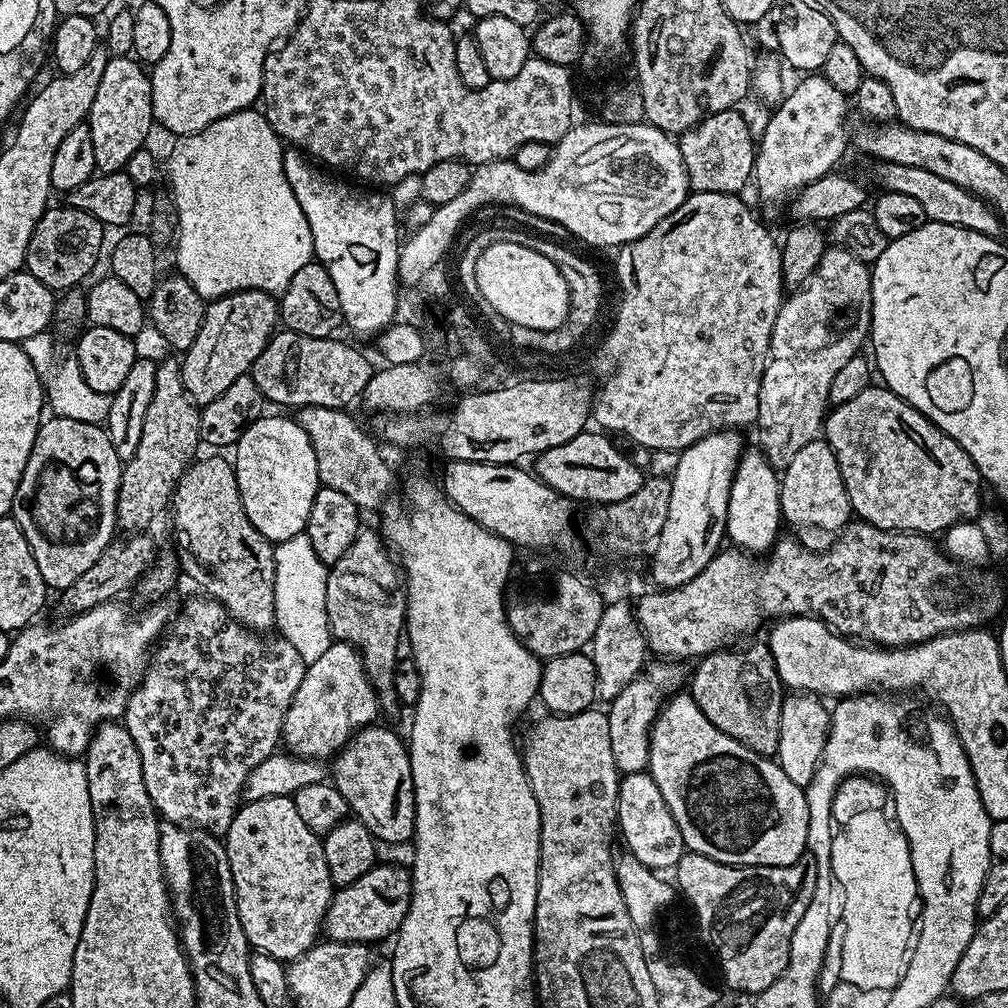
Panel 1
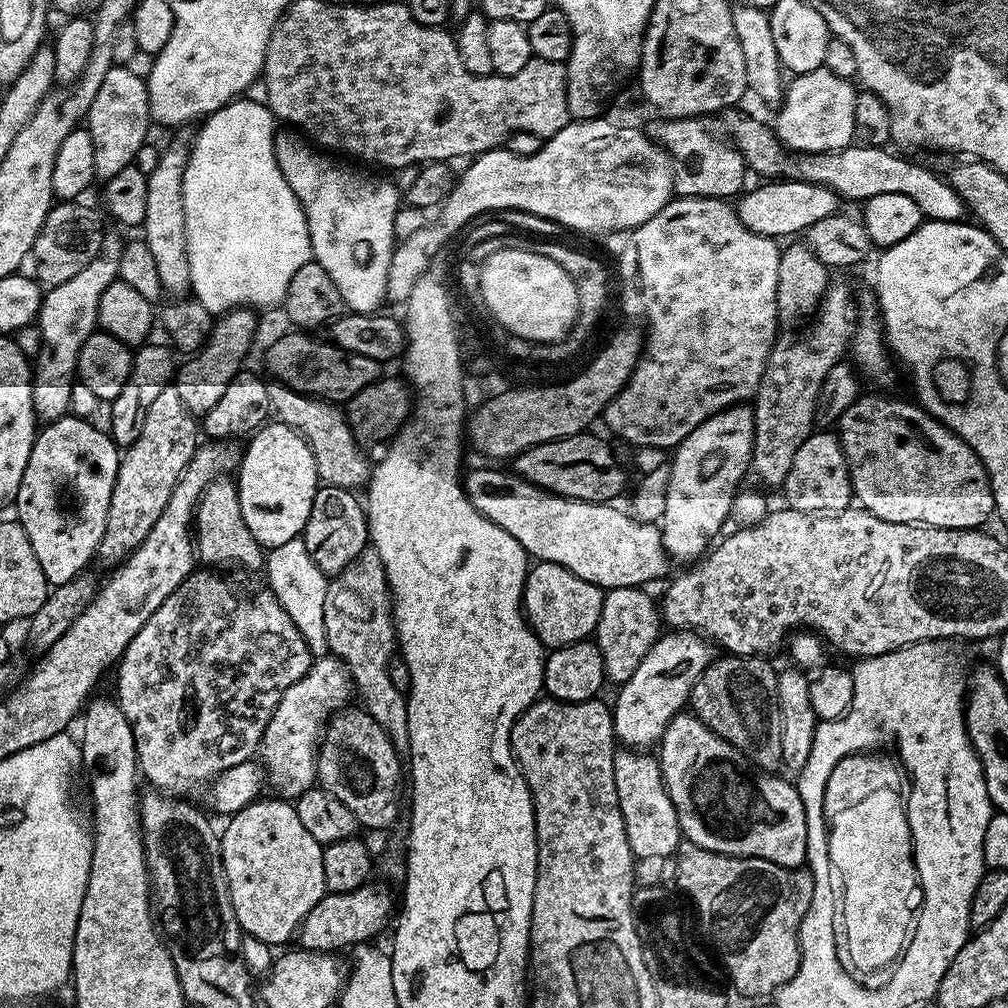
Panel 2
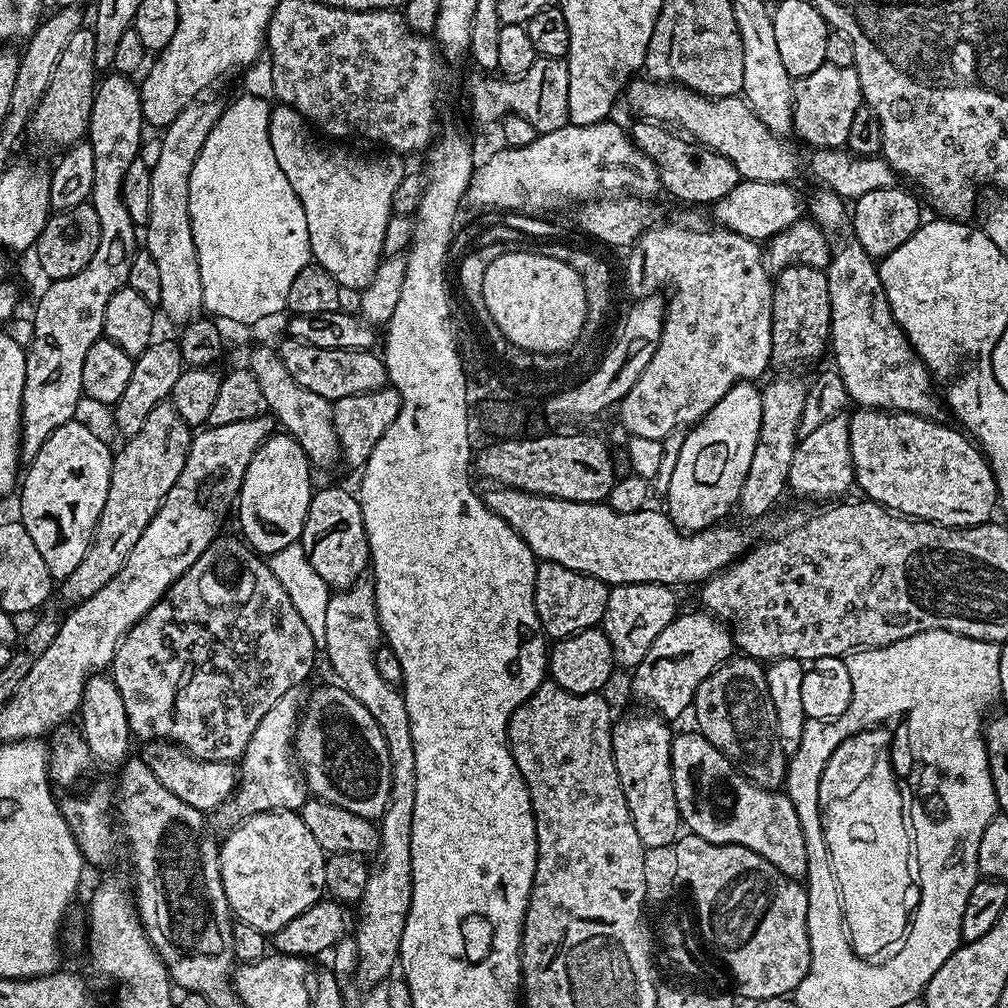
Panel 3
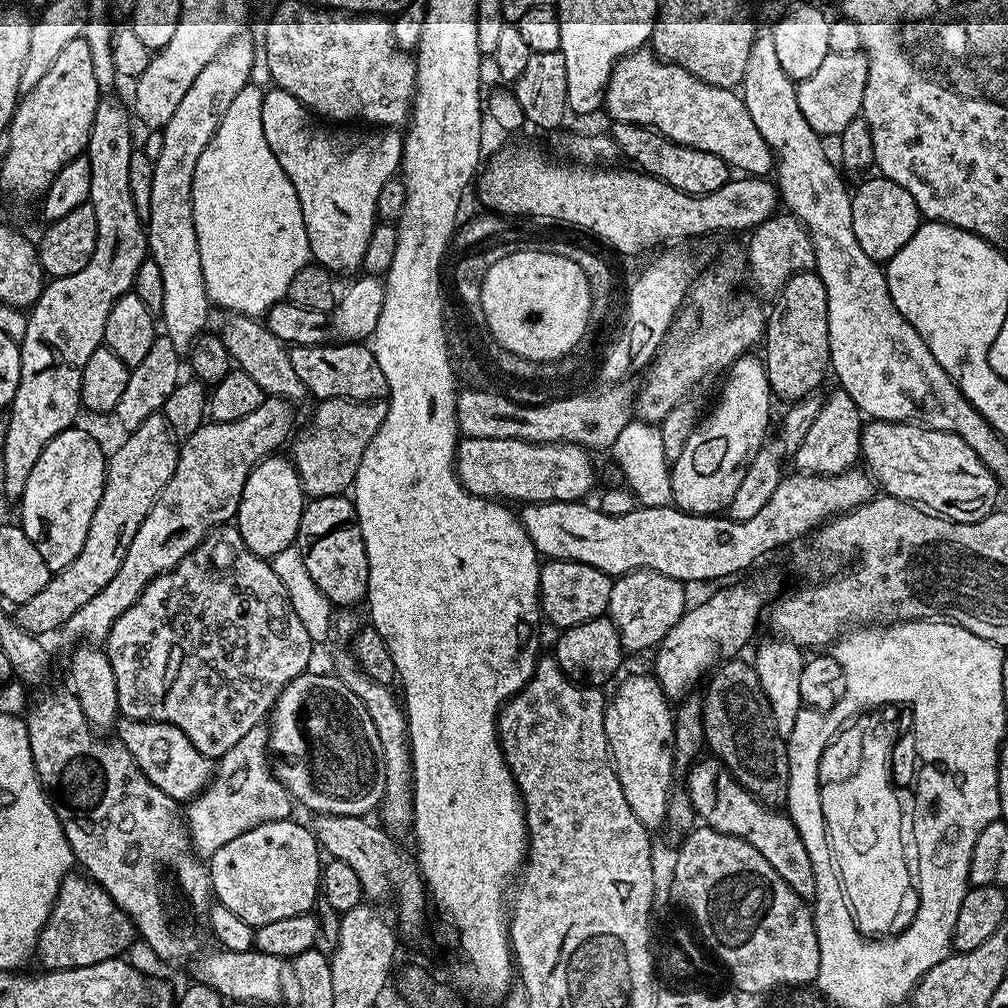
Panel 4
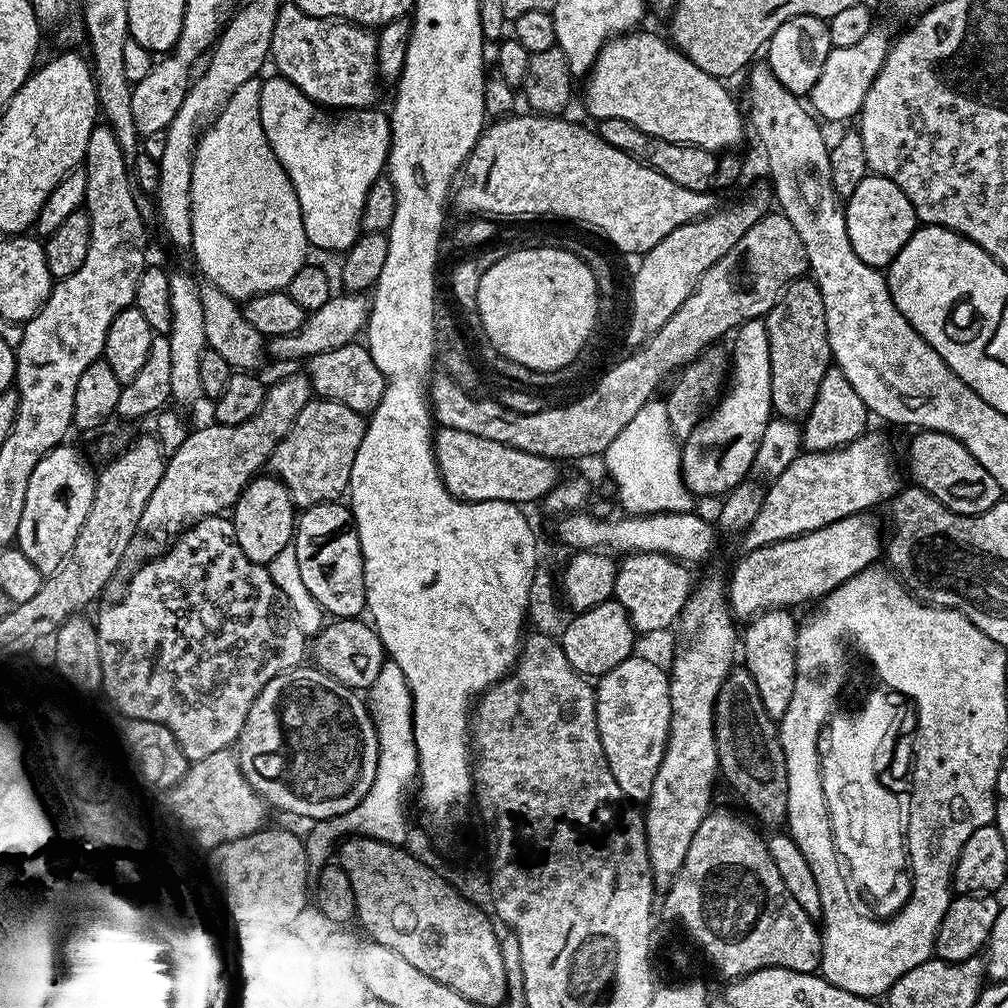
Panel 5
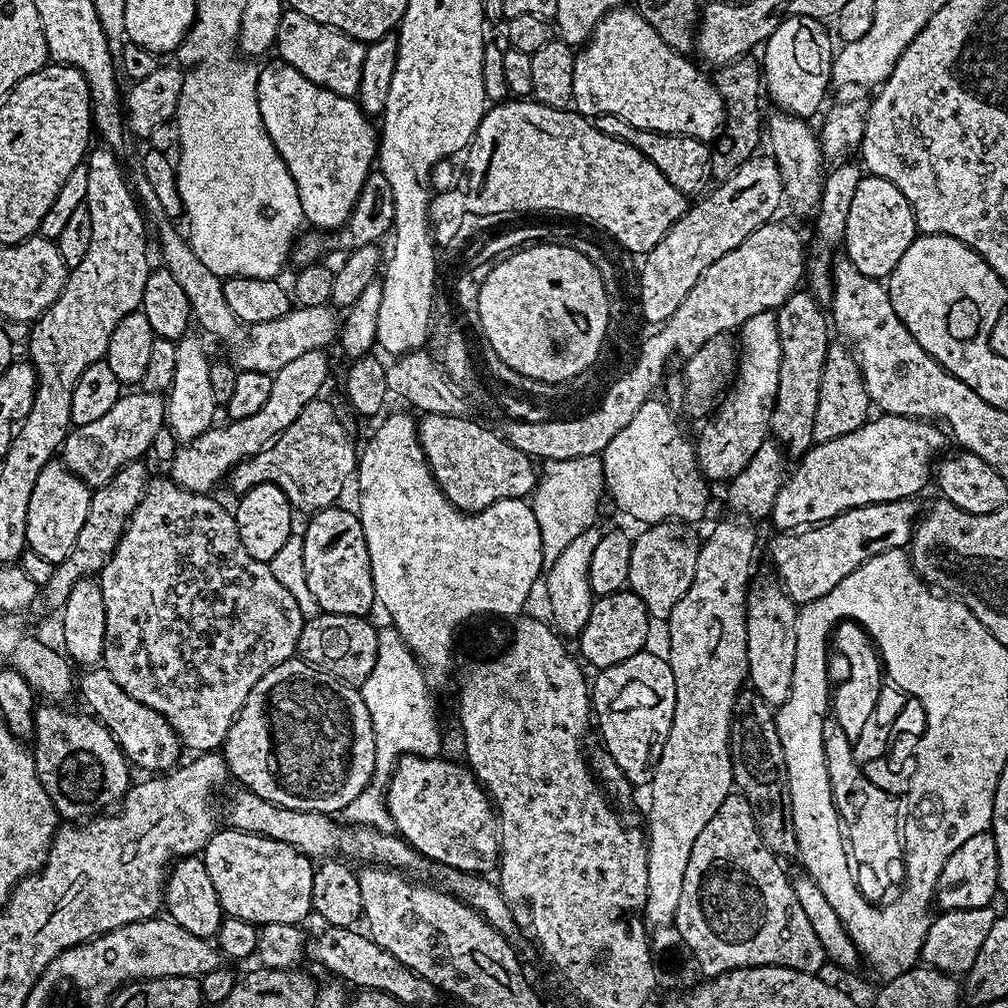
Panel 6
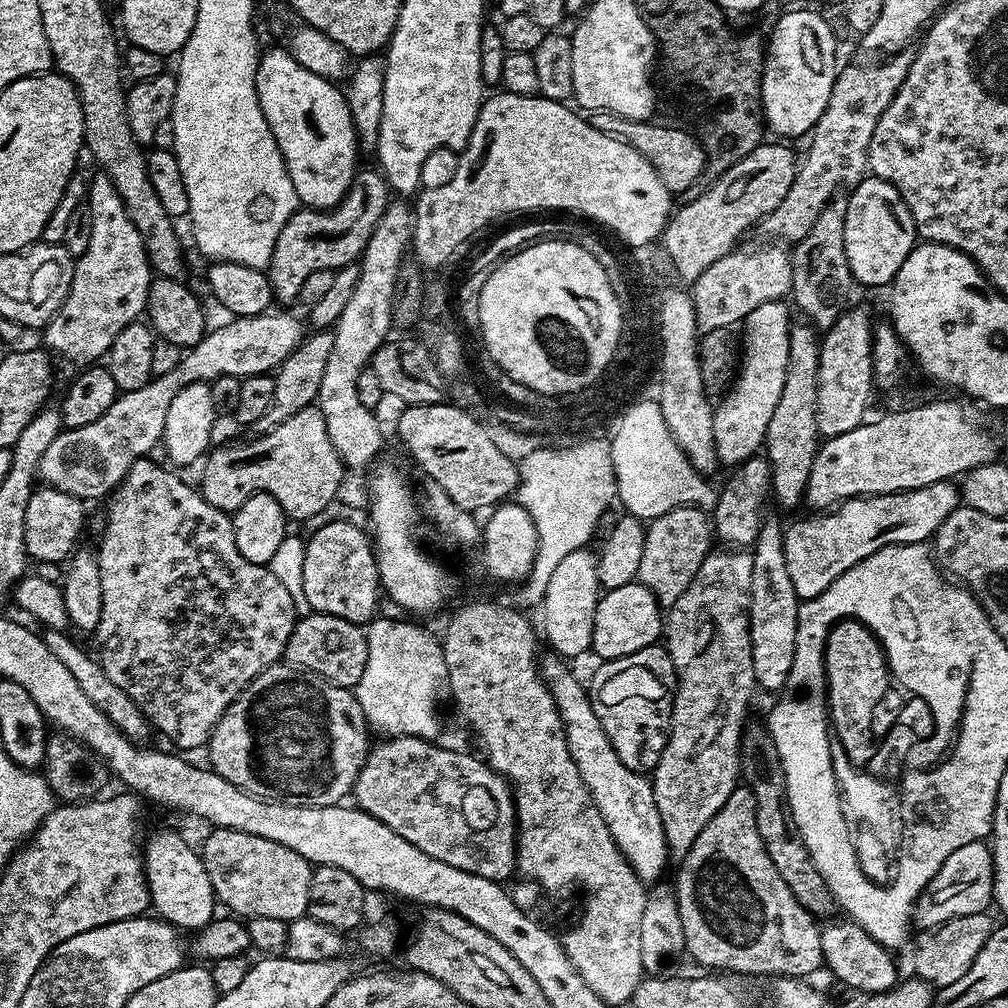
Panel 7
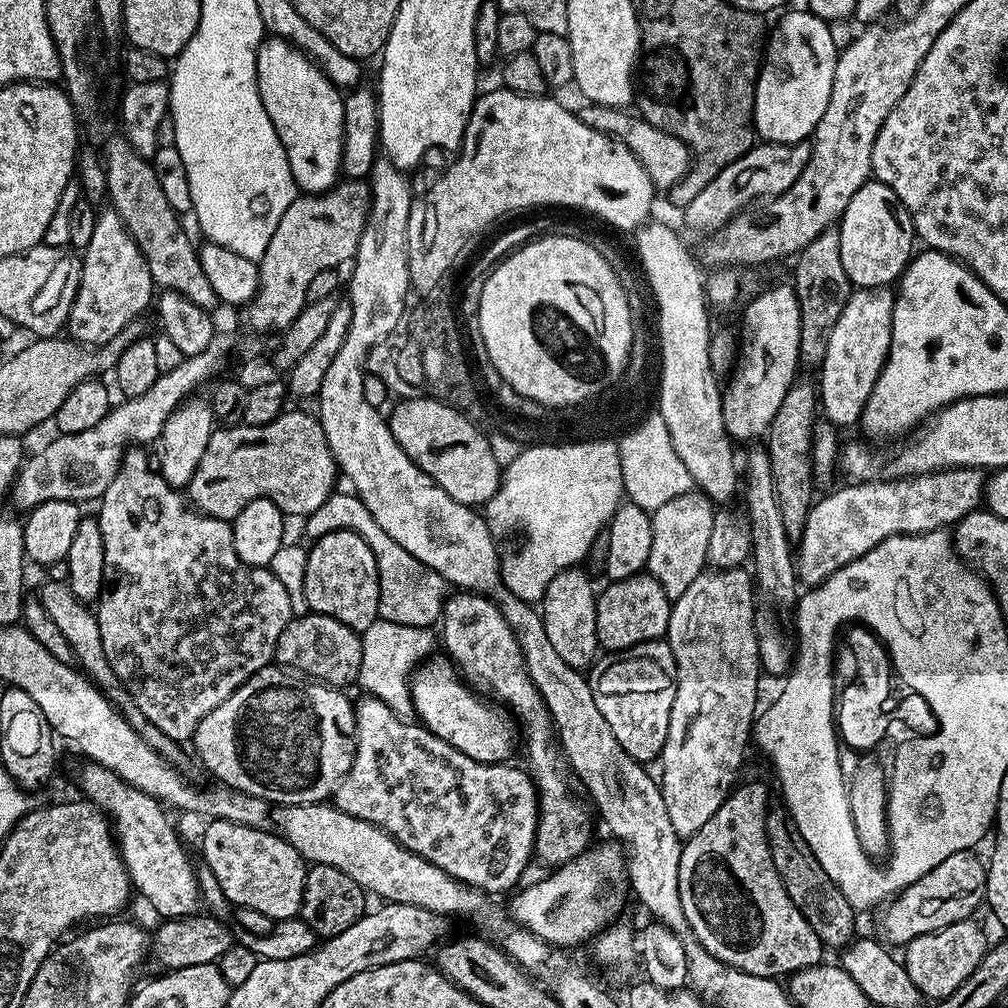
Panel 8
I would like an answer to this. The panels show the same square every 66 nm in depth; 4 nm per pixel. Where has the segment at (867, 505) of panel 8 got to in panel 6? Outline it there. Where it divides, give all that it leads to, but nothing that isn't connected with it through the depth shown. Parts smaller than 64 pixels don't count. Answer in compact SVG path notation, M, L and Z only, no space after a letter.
M915 499L882 502L846 510L823 524L814 524L799 530L784 530L772 540L772 560L776 568L792 581L787 591L798 595L801 605L820 596L830 594L846 574L862 566L870 558L888 552L891 548L904 548L911 541L918 523Z

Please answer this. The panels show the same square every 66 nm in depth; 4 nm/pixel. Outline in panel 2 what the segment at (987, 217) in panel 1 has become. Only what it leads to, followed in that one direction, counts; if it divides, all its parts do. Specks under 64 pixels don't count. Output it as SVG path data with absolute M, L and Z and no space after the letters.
M740 110L723 113L722 119L728 123L727 135L742 154L745 165L751 171L753 168L760 178L787 178L821 184L834 190L845 201L865 202L880 194L904 194L918 204L923 217L929 220L954 221L965 215L964 201L941 175L939 177L930 169L898 156L900 154L895 151L888 151L891 149L887 147L852 144L837 152L802 152L789 155L769 125L767 128L754 117L743 116L736 111Z

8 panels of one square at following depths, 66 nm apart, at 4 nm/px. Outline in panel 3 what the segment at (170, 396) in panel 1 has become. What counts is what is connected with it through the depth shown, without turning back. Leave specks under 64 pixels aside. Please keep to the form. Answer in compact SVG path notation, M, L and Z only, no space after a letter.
M163 402L146 414L146 422L138 434L123 441L124 449L117 451L112 458L106 506L102 506L102 514L86 550L86 558L82 558L74 574L59 581L58 596L60 592L68 606L75 606L98 594L98 590L102 590L102 586L106 586L106 582L110 582L110 578L122 570L130 550L134 550L134 542L142 538L142 530L146 530L154 514L158 514L166 494L170 494L170 486L178 482L178 474L182 474L182 466L186 466L186 454L192 445L193 435L193 429L182 422L172 403Z

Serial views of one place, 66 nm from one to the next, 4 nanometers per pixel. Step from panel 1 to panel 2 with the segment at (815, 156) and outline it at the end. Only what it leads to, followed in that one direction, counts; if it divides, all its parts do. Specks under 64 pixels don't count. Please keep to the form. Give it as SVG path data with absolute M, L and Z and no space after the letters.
M826 67L813 72L801 72L787 81L784 99L779 105L774 131L785 149L793 153L837 152L853 143L854 102L857 85L852 80L838 78Z

